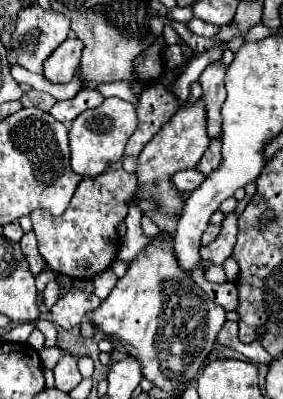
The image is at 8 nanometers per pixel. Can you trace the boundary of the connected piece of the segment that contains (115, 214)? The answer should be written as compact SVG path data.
M109 170L95 178L85 178L63 216L53 218L49 212L31 212L33 232L37 236L39 254L57 274L67 274L75 280L93 280L99 272L107 270L119 252L117 224L127 216L127 200L133 198L137 188L135 174L125 170Z

